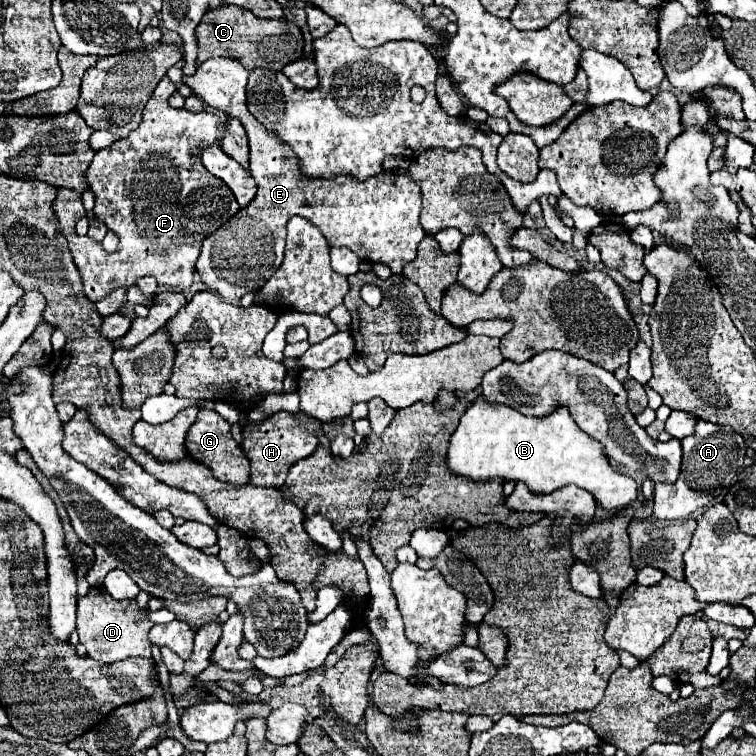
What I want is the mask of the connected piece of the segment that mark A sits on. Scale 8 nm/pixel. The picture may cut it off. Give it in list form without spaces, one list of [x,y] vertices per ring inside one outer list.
[[[699,420],[695,426],[695,432],[689,438],[681,440],[683,444],[683,466],[679,480],[671,486],[657,484],[655,486],[655,504],[653,504],[653,518],[655,520],[685,520],[689,518],[695,510],[711,504],[723,488],[727,488],[735,474],[737,468],[743,468],[745,460],[745,442],[743,436],[737,434],[731,426],[721,426],[721,424],[711,424],[705,420]]]

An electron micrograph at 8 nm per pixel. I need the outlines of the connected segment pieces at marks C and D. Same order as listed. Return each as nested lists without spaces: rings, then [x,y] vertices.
[[[219,6],[219,8],[207,10],[205,12],[205,18],[197,26],[197,52],[199,52],[197,54],[197,60],[195,60],[197,66],[201,62],[213,58],[213,56],[225,56],[225,58],[237,58],[241,64],[245,64],[245,68],[249,72],[255,70],[255,68],[281,70],[285,64],[301,58],[301,54],[303,54],[303,34],[301,34],[301,30],[293,22],[287,22],[287,20],[261,20],[261,18],[253,16],[245,8]]]
[[[101,586],[89,588],[89,594],[77,602],[77,634],[79,634],[79,644],[83,644],[87,650],[87,656],[105,664],[133,656],[151,658],[151,642],[147,638],[147,632],[153,626],[153,622],[149,622],[147,618],[135,622],[137,612],[145,614],[147,608],[141,610],[135,600],[117,602]]]

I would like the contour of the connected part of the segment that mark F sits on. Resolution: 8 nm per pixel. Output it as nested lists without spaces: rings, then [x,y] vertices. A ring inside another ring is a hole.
[[[165,76],[153,96],[149,98],[145,110],[143,110],[143,120],[137,130],[133,130],[127,138],[113,142],[113,146],[105,150],[97,150],[87,172],[85,180],[89,190],[95,194],[95,208],[93,214],[97,220],[105,222],[109,230],[113,230],[119,236],[119,242],[125,238],[125,244],[119,244],[119,250],[113,254],[107,254],[103,246],[87,236],[77,236],[75,234],[75,222],[85,216],[85,208],[81,204],[81,196],[73,190],[57,190],[57,198],[53,202],[53,212],[57,216],[57,224],[61,234],[67,238],[73,262],[83,278],[83,292],[91,302],[99,302],[113,290],[121,286],[131,286],[137,284],[139,278],[143,276],[153,276],[159,286],[171,286],[175,290],[185,290],[193,284],[193,274],[195,274],[195,262],[199,258],[201,242],[209,236],[215,234],[217,228],[221,228],[237,210],[239,204],[229,190],[225,182],[209,174],[201,162],[201,150],[211,144],[219,144],[221,138],[221,120],[207,112],[189,112],[185,108],[171,108],[167,104],[167,98],[175,92],[173,82]]]

